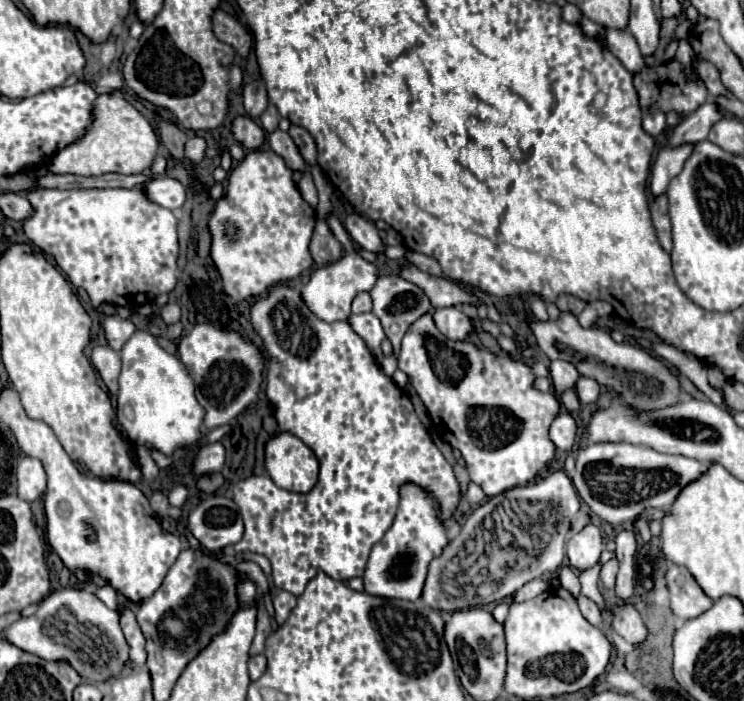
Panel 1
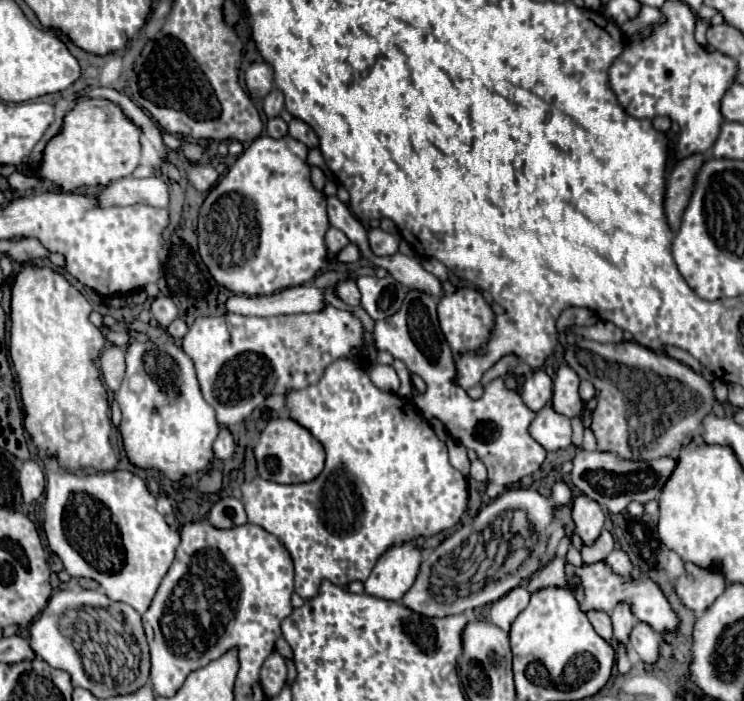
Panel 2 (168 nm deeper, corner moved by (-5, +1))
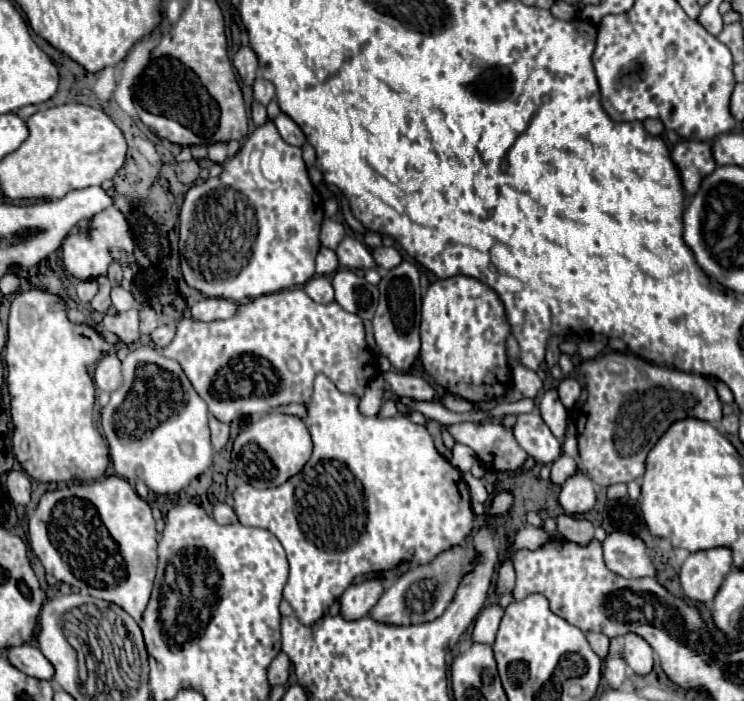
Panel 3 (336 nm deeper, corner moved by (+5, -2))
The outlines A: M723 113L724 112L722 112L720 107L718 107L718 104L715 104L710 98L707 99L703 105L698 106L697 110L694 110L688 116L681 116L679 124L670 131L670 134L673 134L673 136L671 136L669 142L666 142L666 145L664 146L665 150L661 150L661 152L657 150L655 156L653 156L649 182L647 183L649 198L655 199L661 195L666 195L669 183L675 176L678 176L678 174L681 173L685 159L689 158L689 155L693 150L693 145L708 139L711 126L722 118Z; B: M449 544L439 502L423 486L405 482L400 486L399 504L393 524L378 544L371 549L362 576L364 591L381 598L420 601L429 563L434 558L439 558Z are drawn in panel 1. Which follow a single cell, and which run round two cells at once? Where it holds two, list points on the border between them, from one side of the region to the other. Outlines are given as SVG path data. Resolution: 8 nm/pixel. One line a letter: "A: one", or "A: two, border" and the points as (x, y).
A: two, border (666, 145), (672, 148), (685, 143), (692, 145)
B: one

